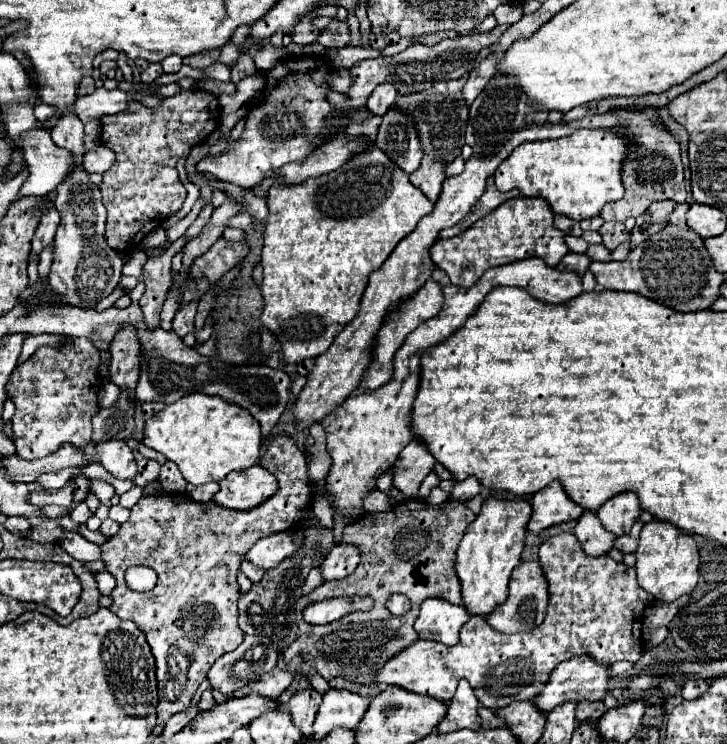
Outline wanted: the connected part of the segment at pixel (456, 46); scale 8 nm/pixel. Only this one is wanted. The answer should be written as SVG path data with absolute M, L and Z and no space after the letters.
M506 24L502 26L496 26L494 30L490 32L484 32L484 34L474 34L474 36L460 36L460 38L444 38L442 42L434 44L434 46L424 46L424 44L414 44L410 48L406 48L404 52L400 54L394 54L390 58L374 58L374 60L362 60L358 62L356 66L352 66L352 78L354 78L354 84L352 88L348 90L348 96L350 96L350 104L348 106L334 106L334 110L346 114L350 110L356 110L356 108L362 108L366 106L366 100L368 96L372 94L372 90L382 84L382 82L392 82L396 84L396 90L400 94L410 94L410 92L422 92L422 90L430 90L432 86L436 86L438 82L446 82L446 80L452 80L452 78L460 78L464 72L470 72L472 70L472 64L474 64L474 58L476 54L494 44L504 32L506 32Z

